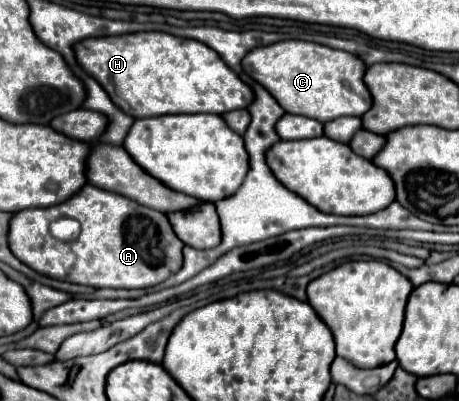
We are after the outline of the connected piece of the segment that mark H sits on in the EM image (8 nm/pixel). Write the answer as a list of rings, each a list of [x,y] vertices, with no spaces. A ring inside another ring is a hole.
[[[160,31],[92,37],[76,43],[76,61],[108,93],[112,103],[134,119],[168,113],[216,113],[246,109],[254,101],[252,89],[226,63],[194,39]]]

